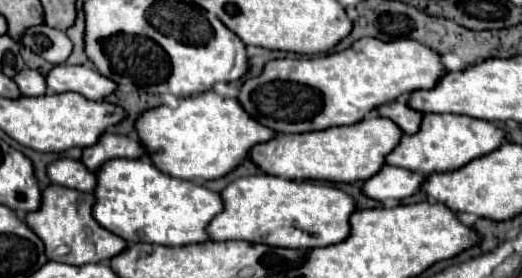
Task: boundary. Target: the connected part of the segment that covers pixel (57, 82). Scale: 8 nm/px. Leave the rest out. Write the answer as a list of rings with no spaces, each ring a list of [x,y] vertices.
[[[57,64],[45,74],[45,82],[51,92],[79,92],[89,100],[103,100],[115,90],[115,82],[85,66]]]

